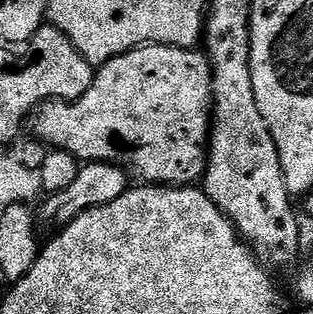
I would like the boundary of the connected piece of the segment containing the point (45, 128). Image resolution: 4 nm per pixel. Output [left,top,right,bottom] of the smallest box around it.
[34,45,214,187]

